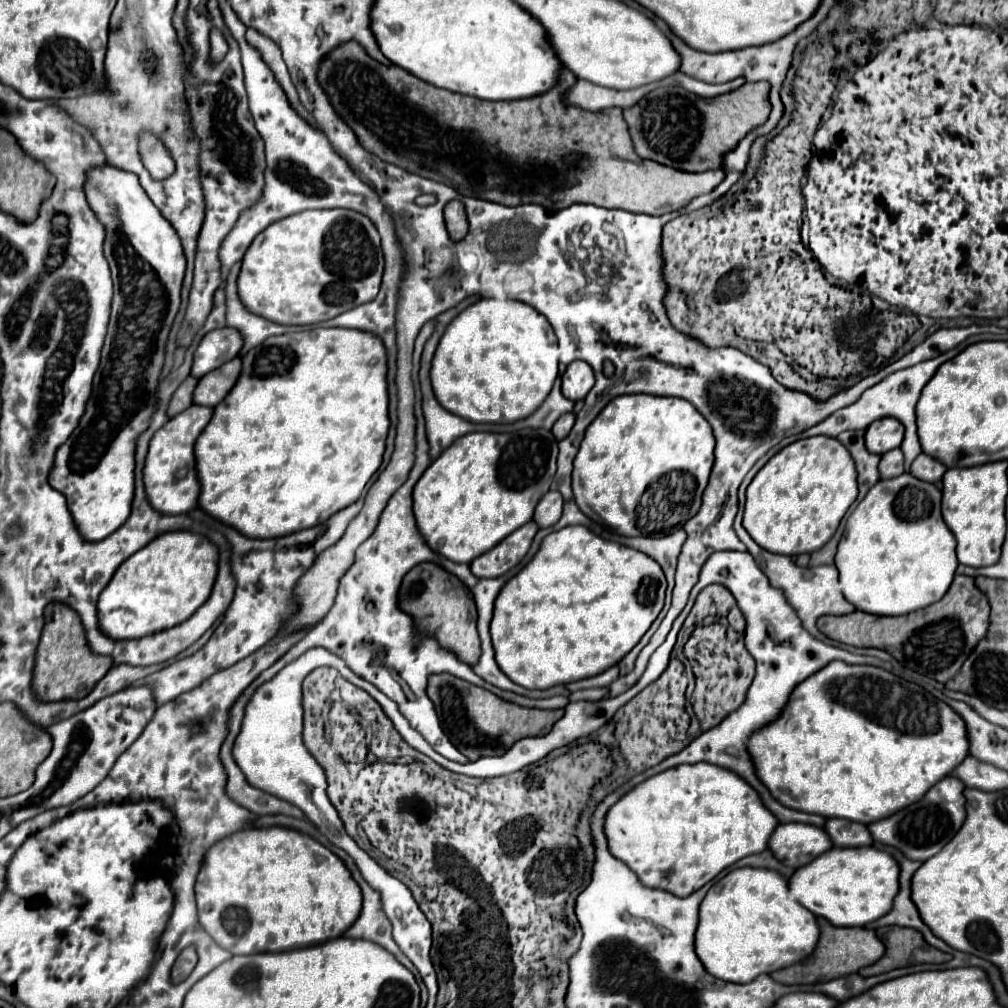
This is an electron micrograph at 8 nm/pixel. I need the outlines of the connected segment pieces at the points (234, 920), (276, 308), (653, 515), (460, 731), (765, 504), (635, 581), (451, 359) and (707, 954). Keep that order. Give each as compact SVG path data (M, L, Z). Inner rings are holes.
M283 826L245 828L215 842L197 874L195 898L199 924L231 954L283 952L321 944L341 936L357 920L361 910L361 888L345 864L315 838Z
M345 208L307 210L287 216L257 234L239 272L241 302L277 324L319 324L371 302L383 276L383 252L373 222Z
M649 394L617 396L585 432L573 468L573 498L585 516L617 530L621 536L659 538L673 534L699 512L701 496L715 460L713 450L715 438L711 424L691 402Z
M435 674L429 678L427 696L435 704L435 712L451 744L469 760L481 756L501 756L515 740L523 736L543 736L563 716L563 710L523 708L497 698L493 692L473 686L451 674Z
M829 436L797 440L779 450L747 488L743 526L767 552L799 556L825 546L857 498L857 470L847 448Z
M567 526L559 532L545 536L535 558L515 578L511 578L503 586L503 590L499 592L499 596L495 600L493 620L491 620L491 638L493 638L493 648L495 648L495 660L497 660L499 668L507 674L507 678L511 678L515 684L521 684L523 688L547 690L547 688L557 686L557 684L569 684L569 682L577 682L579 678L583 680L583 678L597 676L597 674L605 672L607 668L611 668L613 664L617 664L643 638L643 634L649 630L649 626L653 624L653 620L657 618L657 614L663 608L665 588L667 588L667 582L665 582L661 566L653 558L649 558L647 554L637 552L637 550L627 548L627 546L621 546L617 542L603 540L603 538L595 536L591 530L587 530L585 526Z
M479 300L445 330L431 368L431 384L445 410L477 424L513 424L531 416L557 378L559 350L549 322L517 300Z
M737 868L715 882L701 902L699 924L695 932L695 954L711 976L735 984L745 984L759 974L771 974L801 962L807 954L813 952L817 938L819 926L815 916L791 896L787 878L767 868Z

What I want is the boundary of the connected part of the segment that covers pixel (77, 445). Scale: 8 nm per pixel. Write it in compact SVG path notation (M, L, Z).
M101 166L89 172L89 180L85 184L85 194L89 198L89 206L93 208L93 212L97 214L97 218L103 222L107 238L105 238L105 258L111 266L111 276L113 276L113 302L111 302L111 320L107 326L107 336L105 336L105 344L101 348L101 364L95 372L93 378L93 390L89 396L89 402L85 406L85 414L81 416L81 422L77 426L77 430L73 430L73 434L67 438L65 444L59 446L57 454L55 454L55 466L49 472L49 484L59 490L65 498L67 498L67 508L79 528L79 532L83 534L83 538L87 538L89 542L97 542L107 538L109 534L113 534L119 526L125 524L125 520L131 514L131 502L133 502L133 494L135 494L135 478L133 478L133 470L135 470L135 446L137 446L137 438L147 430L151 414L157 408L157 392L159 392L159 376L165 364L165 346L167 346L167 338L173 326L173 320L179 312L181 306L181 286L183 286L183 278L185 278L185 254L183 254L183 246L177 238L177 232L173 230L173 226L161 216L161 212L157 210L157 206L149 200L149 196L145 194L145 190L141 188L137 176L133 176L131 172L119 170L115 166Z

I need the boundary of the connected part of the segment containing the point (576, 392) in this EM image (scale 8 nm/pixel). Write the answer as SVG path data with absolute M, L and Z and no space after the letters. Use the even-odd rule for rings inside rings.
M575 360L567 366L563 374L563 396L577 402L583 400L595 384L595 376L589 364Z

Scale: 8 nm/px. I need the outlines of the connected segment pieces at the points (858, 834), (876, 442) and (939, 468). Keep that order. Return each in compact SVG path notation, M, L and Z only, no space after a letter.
M829 818L823 828L829 834L833 846L839 846L839 848L847 848L847 846L871 846L873 844L873 838L871 838L867 826L859 824L859 822Z
M897 418L875 420L865 430L865 446L873 454L885 454L885 452L901 446L903 430L905 428L903 428L903 424Z
M919 454L919 458L913 460L913 464L911 464L911 474L925 482L939 482L943 478L945 470L947 470L947 466L937 462L929 454Z

